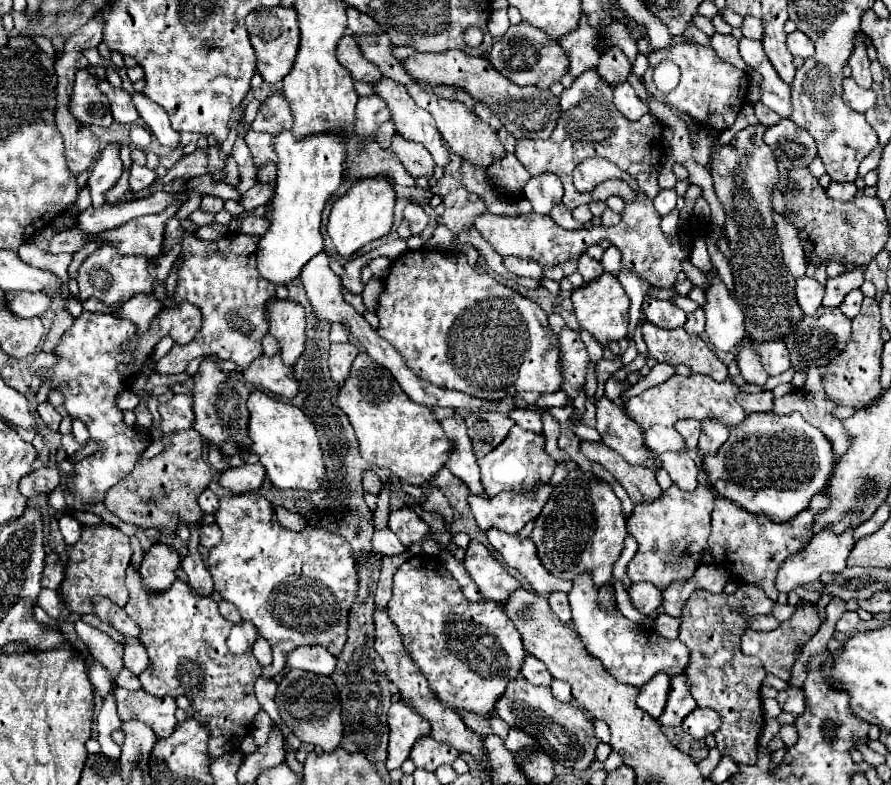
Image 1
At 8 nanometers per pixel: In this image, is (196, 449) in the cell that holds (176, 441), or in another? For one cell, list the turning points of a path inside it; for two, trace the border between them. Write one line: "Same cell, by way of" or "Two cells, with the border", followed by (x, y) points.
Same cell, by way of (187, 447)

